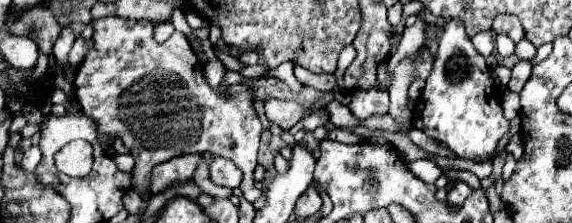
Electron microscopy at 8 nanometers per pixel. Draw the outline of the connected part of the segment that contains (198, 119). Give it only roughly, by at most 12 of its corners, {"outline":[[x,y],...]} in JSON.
{"outline":[[91,19],[73,91],[99,143],[157,163],[213,153],[253,203],[261,121],[185,35]]}

